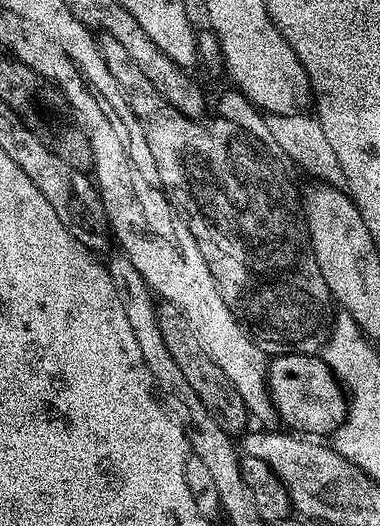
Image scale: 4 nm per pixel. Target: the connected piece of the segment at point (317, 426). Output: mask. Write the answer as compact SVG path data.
M277 353L277 356L270 358L267 363L267 390L269 393L269 399L273 402L273 409L278 420L282 419L283 422L286 423L286 428L292 429L294 432L301 433L305 431L310 436L313 437L321 437L317 435L325 435L325 437L332 436L333 432L337 430L338 427L341 426L341 422L345 420L345 416L347 414L347 395L343 390L338 378L336 375L330 371L329 366L325 364L324 358L318 357L313 353Z

